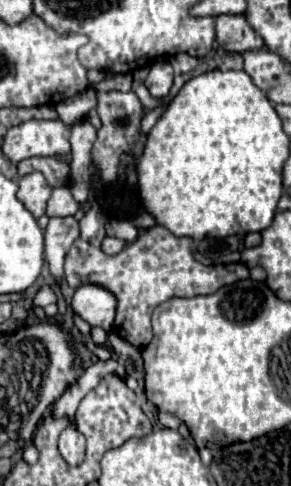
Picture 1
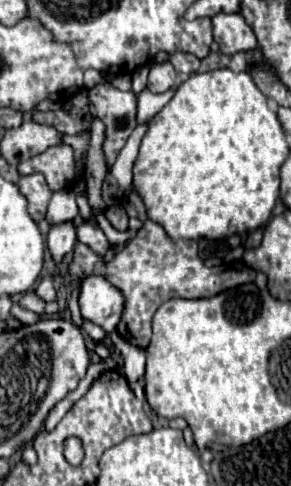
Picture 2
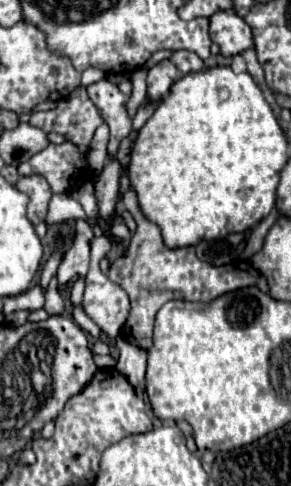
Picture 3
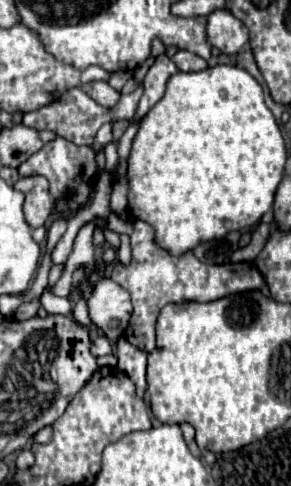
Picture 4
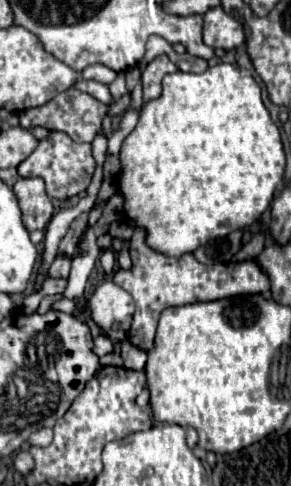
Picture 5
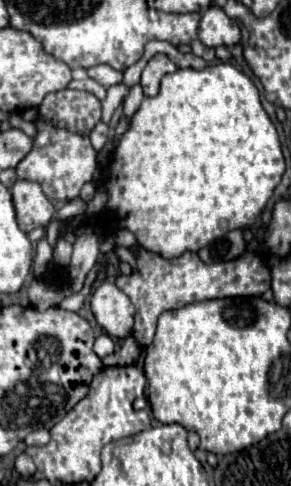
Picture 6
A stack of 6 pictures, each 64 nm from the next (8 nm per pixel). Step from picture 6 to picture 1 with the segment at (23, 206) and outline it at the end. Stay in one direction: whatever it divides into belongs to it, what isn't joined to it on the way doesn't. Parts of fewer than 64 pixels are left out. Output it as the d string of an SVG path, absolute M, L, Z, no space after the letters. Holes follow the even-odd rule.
M32 172L20 180L18 200L32 212L34 218L40 218L46 212L48 198L50 198L50 186L40 172Z

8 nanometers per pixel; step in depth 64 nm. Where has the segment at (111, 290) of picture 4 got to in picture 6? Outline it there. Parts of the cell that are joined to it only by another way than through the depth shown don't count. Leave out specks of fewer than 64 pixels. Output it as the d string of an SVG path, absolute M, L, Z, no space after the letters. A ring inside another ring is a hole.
M102 282L92 294L90 306L96 322L112 338L124 340L126 336L130 336L136 308L114 282Z

